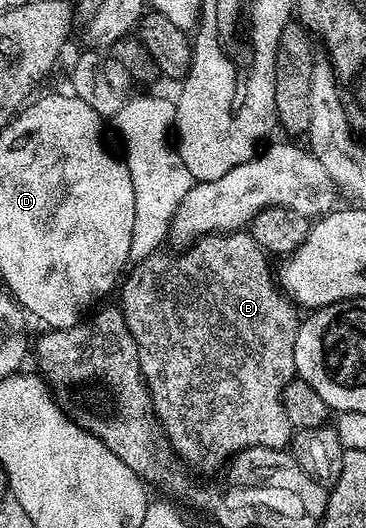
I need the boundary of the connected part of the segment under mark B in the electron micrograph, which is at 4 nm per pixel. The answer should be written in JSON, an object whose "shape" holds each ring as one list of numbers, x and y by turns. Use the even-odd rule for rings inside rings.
{"shape":[[235,231,233,233,210,233,206,237,200,237,193,245,185,246,181,251,174,251,178,253,166,253,167,251,159,251,148,255,143,261,137,262,125,274,124,280,120,285,120,293,122,289,122,302,120,302,120,308,124,319,128,323,128,331,132,331,132,339,136,339,136,351,138,352,138,358,140,359,140,371,142,372,143,379,146,380,146,386,150,392,150,403,154,408,154,413,158,417,158,422,162,424,162,431,167,440,170,441,170,448,185,464,189,466,191,470,203,469,204,472,210,473,213,469,218,469,227,464,233,458,234,454,242,453,245,449,251,449,252,447,264,447,265,449,286,449,290,444,290,438,292,436,292,426,288,423,288,415,284,415,284,407,282,406,282,392,284,387,289,381,295,380,296,374,294,372,294,352,296,351,296,335,298,334,298,326,300,324,300,313,296,308,293,301,282,292,281,288,276,284,275,278,272,276,272,269,266,266,266,260,268,260,268,254,265,249,261,249,256,243,256,239,250,236,246,231]]}

